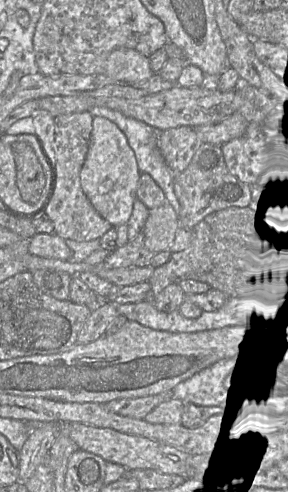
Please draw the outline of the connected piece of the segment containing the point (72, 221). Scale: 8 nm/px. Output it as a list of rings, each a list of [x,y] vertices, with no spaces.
[[[88,111],[54,117],[56,185],[45,213],[53,222],[53,233],[64,240],[82,242],[100,239],[112,228],[112,225],[95,210],[80,184],[80,171],[89,149],[92,121],[93,116]]]

